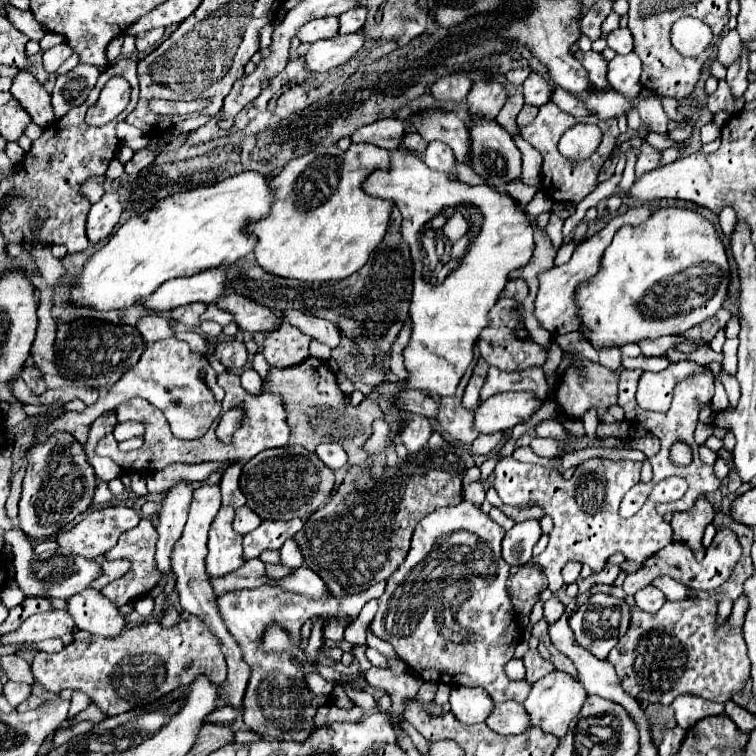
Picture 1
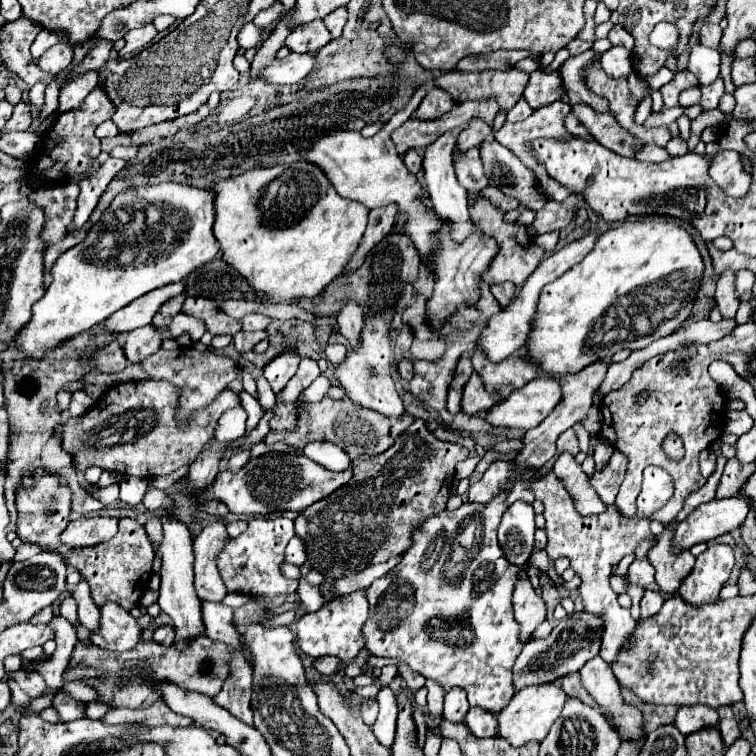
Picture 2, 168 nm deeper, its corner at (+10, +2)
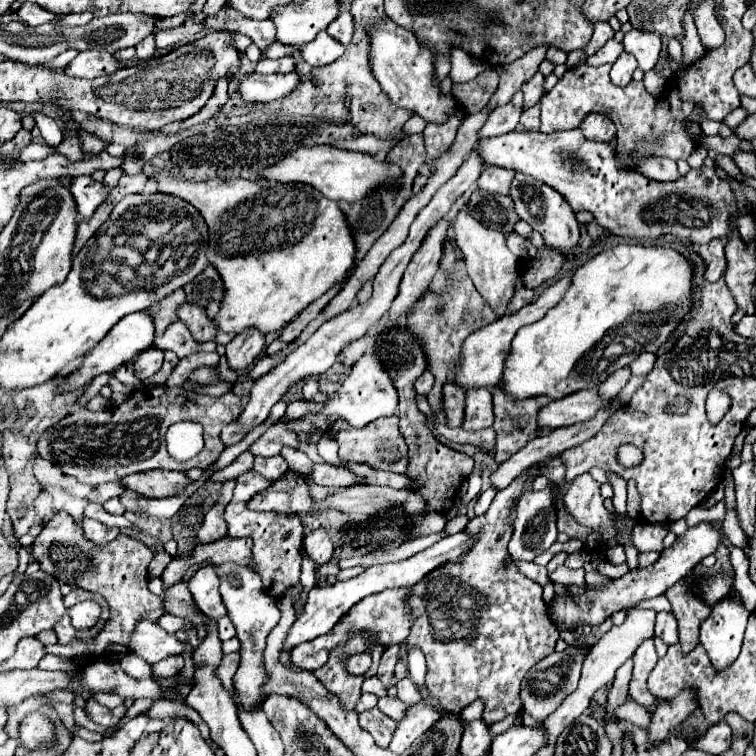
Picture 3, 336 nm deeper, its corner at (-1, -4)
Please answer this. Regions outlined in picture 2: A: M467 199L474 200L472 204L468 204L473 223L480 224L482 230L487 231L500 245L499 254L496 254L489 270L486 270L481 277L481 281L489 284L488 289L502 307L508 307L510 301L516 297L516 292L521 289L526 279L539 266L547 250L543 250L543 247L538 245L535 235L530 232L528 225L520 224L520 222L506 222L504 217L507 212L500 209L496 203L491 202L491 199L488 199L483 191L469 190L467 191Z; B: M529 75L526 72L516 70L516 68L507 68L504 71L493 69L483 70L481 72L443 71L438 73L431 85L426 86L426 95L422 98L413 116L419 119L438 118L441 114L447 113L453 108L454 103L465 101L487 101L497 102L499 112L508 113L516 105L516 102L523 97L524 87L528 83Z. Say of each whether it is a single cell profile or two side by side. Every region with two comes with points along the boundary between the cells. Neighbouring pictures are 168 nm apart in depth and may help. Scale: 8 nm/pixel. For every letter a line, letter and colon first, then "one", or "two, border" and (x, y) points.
A: two, border (489, 286), (493, 283), (509, 280), (518, 289)
B: two, border (431, 85), (438, 85), (445, 89), (455, 102)

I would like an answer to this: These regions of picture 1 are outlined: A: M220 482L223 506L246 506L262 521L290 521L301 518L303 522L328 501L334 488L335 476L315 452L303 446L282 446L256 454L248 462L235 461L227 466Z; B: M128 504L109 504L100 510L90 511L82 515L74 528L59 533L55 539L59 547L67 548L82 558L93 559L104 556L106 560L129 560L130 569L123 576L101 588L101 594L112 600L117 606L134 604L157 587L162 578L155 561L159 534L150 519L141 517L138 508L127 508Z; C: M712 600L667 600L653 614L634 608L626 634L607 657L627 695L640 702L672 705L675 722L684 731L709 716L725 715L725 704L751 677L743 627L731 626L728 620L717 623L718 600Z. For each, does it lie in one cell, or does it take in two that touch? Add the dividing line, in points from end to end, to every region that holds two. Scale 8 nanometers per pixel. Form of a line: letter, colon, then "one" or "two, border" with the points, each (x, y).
A: two, border (243, 463), (240, 468), (238, 484), (239, 490), (245, 497), (245, 505)
B: two, border (141, 517), (139, 522), (123, 532), (115, 544), (103, 555)
C: two, border (672, 704), (679, 695), (692, 694), (712, 701), (718, 701), (724, 705)

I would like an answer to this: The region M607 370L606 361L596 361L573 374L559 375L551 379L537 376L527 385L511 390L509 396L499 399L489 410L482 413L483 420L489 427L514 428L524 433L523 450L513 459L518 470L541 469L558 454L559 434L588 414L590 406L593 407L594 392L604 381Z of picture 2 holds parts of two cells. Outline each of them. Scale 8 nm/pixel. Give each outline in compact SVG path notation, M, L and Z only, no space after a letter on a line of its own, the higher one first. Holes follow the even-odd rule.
M596 361L593 364L589 364L589 366L585 366L579 372L558 376L561 387L561 401L538 426L523 432L523 450L517 453L513 459L513 463L517 465L518 470L527 468L541 469L541 467L551 461L551 458L558 454L557 438L559 438L559 434L564 433L573 424L579 422L580 418L584 418L588 414L588 411L591 410L590 406L593 407L594 392L596 389L599 389L599 386L604 381L607 370L608 365L606 361Z
M558 376L554 378L536 377L527 385L511 390L509 396L499 399L496 404L482 413L483 420L492 428L514 428L522 433L538 426L544 418L552 413L561 401L561 387Z

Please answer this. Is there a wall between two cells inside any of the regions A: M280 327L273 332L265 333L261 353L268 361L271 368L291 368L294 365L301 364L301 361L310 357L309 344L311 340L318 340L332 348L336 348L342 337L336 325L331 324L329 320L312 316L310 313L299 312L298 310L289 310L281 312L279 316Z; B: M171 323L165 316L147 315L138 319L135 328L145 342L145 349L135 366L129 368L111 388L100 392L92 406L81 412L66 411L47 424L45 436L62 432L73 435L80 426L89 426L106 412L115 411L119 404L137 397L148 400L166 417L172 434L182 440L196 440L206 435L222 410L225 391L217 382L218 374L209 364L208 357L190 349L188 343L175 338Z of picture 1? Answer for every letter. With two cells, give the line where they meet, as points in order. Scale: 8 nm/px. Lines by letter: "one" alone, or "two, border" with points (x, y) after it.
A: two, border (281, 323), (289, 323), (313, 338)
B: two, border (173, 336), (154, 341), (146, 346)

